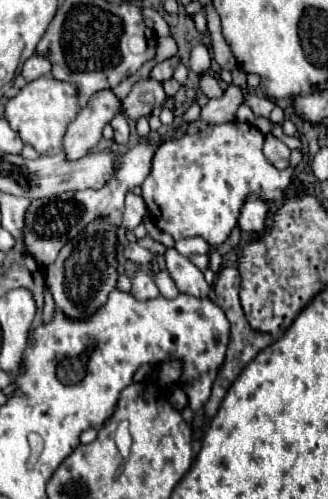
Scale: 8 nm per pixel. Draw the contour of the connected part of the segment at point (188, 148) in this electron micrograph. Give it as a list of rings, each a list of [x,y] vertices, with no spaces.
[[[243,121],[209,125],[203,131],[183,133],[181,139],[171,139],[171,141],[165,141],[159,145],[159,149],[153,155],[151,173],[147,175],[145,183],[141,185],[143,199],[145,199],[145,205],[149,209],[153,223],[161,231],[169,233],[175,241],[199,235],[209,245],[221,245],[227,241],[227,237],[235,229],[245,197],[249,193],[257,191],[257,193],[263,193],[265,199],[269,199],[269,201],[273,199],[275,203],[279,203],[283,199],[283,191],[292,182],[294,168],[302,157],[302,151],[292,150],[289,167],[285,171],[275,169],[263,155],[263,133],[255,125],[243,123]]]

